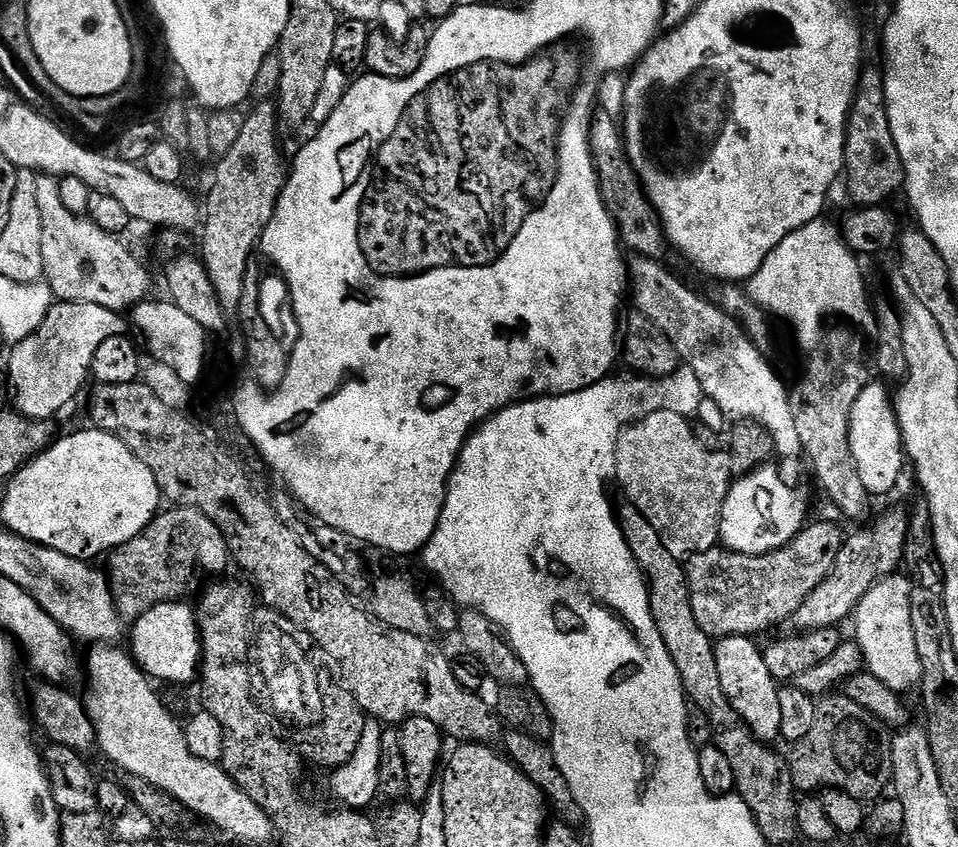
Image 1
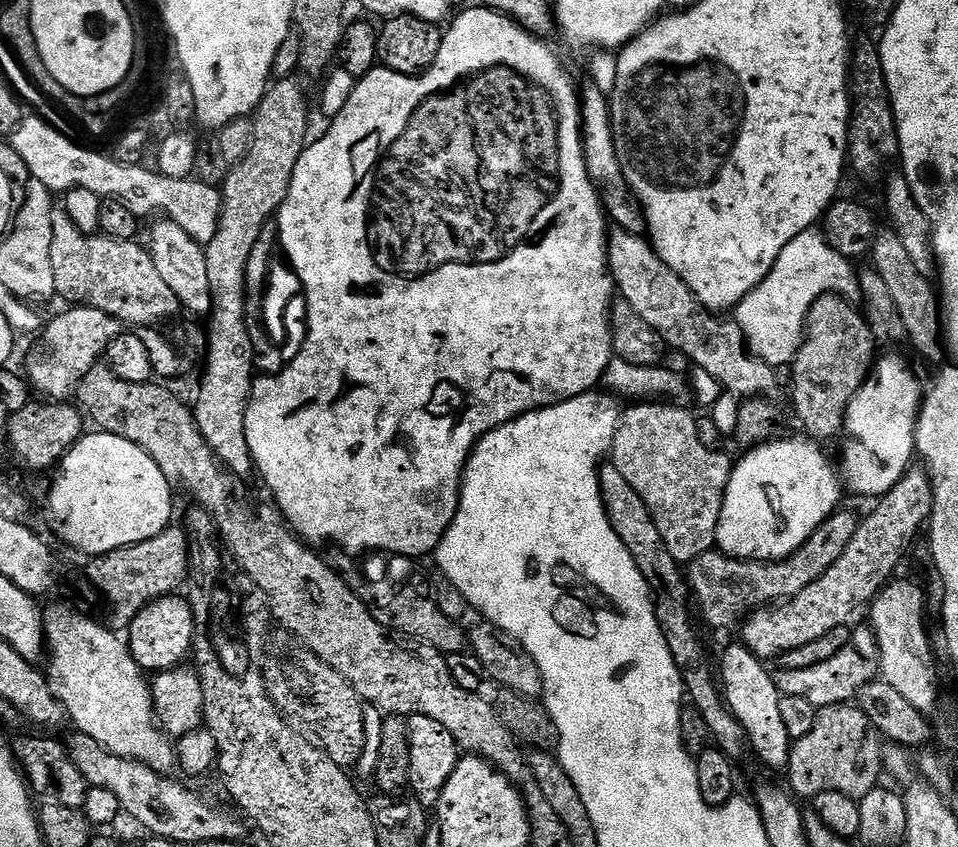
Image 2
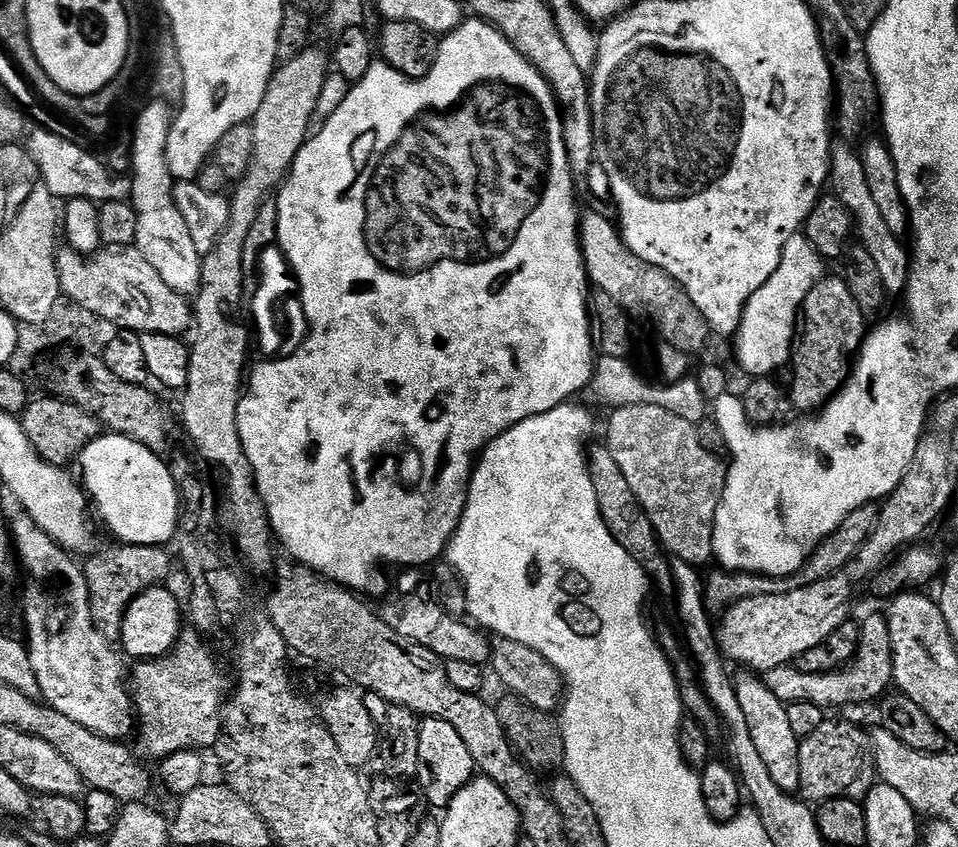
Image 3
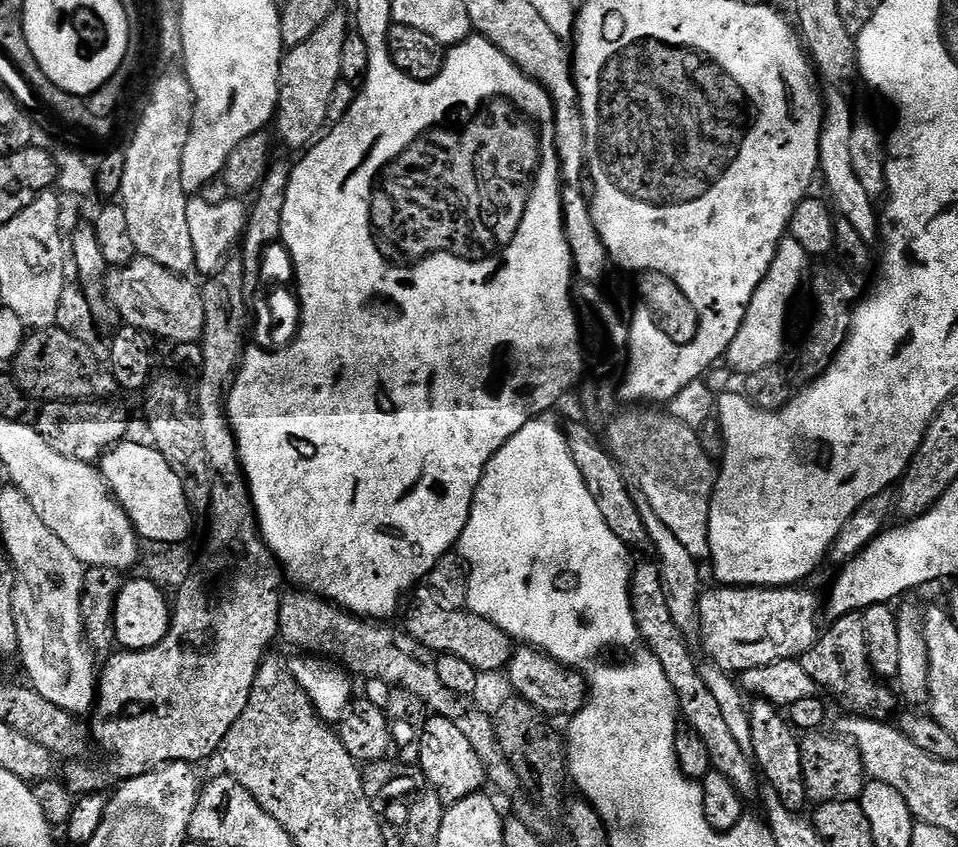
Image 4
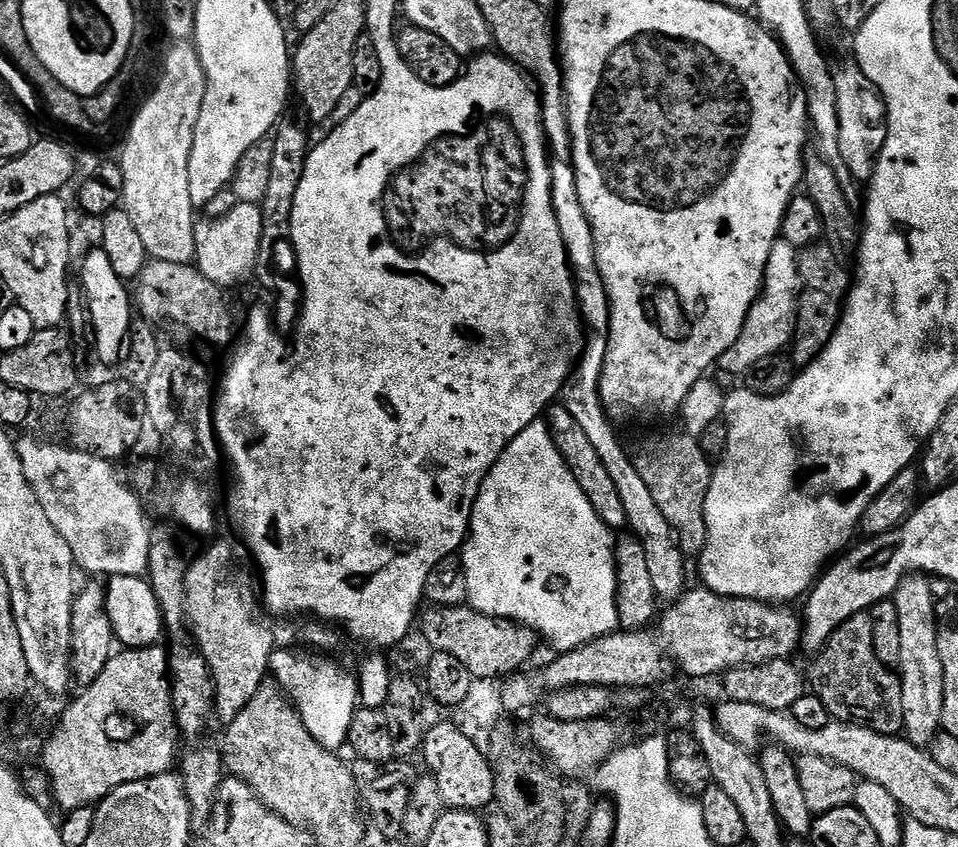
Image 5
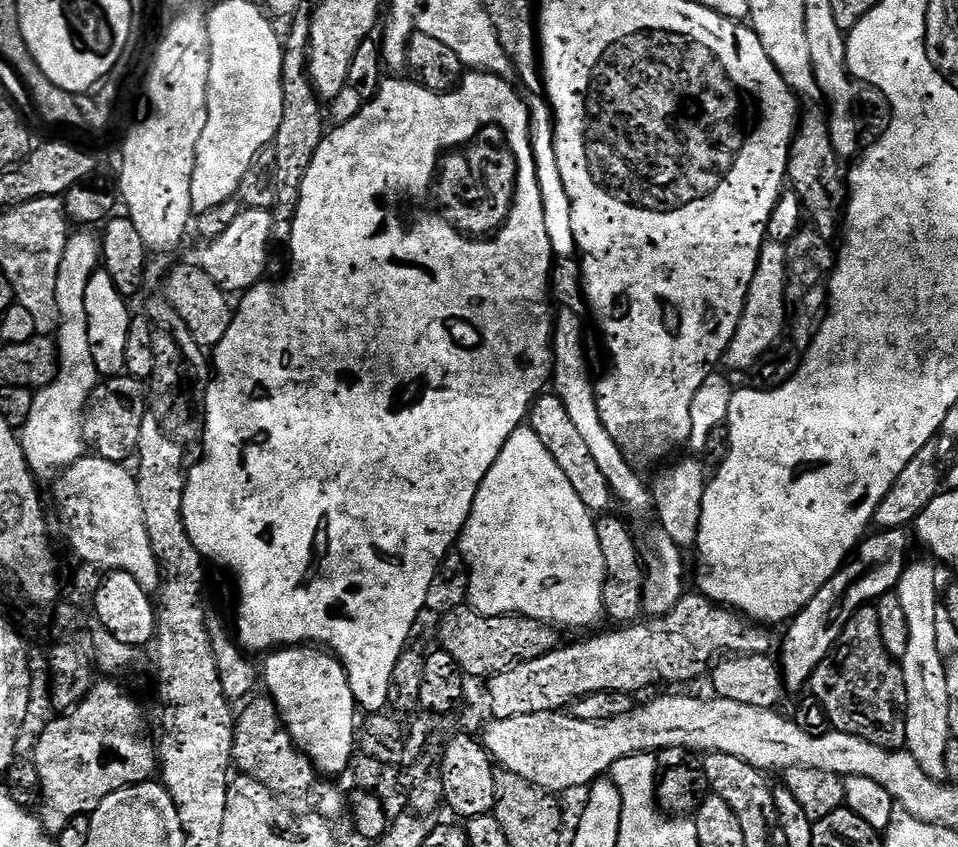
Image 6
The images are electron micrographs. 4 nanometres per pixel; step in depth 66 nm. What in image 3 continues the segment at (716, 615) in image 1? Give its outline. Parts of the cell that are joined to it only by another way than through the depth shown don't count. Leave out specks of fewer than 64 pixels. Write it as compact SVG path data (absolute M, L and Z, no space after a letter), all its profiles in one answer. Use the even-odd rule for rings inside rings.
M875 503L862 506L854 510L834 530L827 540L823 540L812 552L803 568L795 576L783 578L773 578L771 576L756 576L752 572L729 572L727 570L715 570L706 576L704 583L704 607L709 613L720 614L729 604L738 602L742 598L754 598L755 596L765 596L766 594L782 594L795 588L805 588L807 584L818 582L822 578L830 578L835 572L841 572L856 556L856 551L863 546L868 535L872 533L872 527L876 524L878 508Z

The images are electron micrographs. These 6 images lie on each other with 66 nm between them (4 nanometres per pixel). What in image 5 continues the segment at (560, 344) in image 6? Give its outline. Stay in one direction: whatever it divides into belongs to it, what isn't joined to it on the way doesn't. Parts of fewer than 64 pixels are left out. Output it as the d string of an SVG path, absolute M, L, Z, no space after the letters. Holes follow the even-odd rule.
M590 350L577 363L568 380L564 383L561 399L566 410L582 425L583 432L590 437L598 458L602 458L602 466L606 466L614 487L622 497L622 506L626 506L627 527L631 535L644 543L646 562L650 569L650 579L654 581L657 601L671 606L684 595L689 583L688 572L684 569L686 557L677 541L675 532L666 518L662 518L662 510L658 510L658 502L654 502L654 494L650 494L646 482L642 482L642 474L638 474L635 459L624 449L620 436L616 433L617 425L609 420L600 397L600 380L604 370L603 351Z

